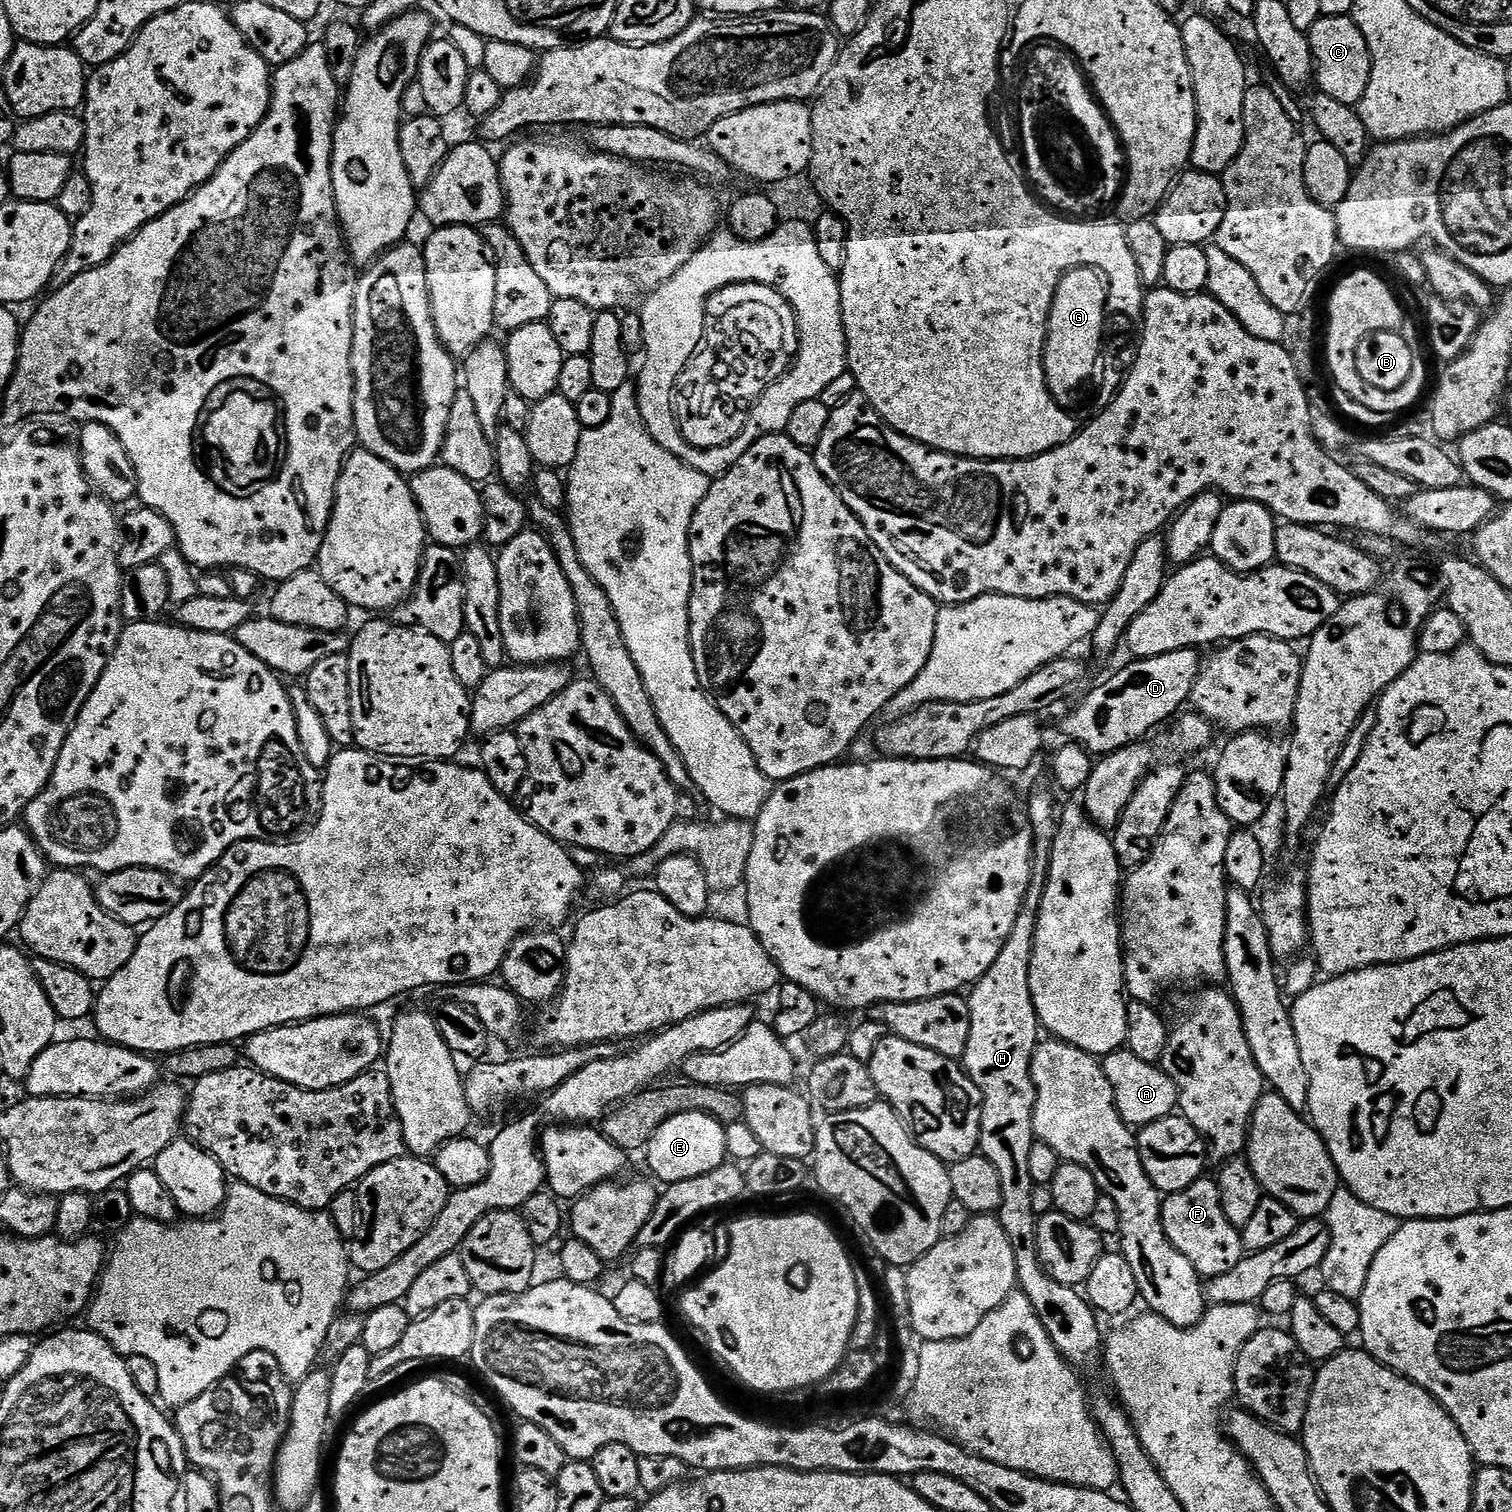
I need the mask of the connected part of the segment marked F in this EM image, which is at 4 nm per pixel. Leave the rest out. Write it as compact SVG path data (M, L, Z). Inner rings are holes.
M1201 1178L1186 1186L1186 1190L1167 1193L1160 1209L1166 1238L1170 1238L1176 1249L1190 1258L1190 1266L1194 1266L1201 1277L1226 1274L1244 1259L1246 1253L1240 1241L1240 1229L1232 1225L1230 1218L1226 1218L1226 1210L1222 1210L1222 1198L1215 1179Z

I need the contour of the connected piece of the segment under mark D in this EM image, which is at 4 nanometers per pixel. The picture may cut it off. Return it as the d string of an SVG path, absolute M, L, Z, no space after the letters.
M1187 648L1131 662L1105 684L1098 685L1064 720L1064 732L1068 735L1065 737L1071 743L1080 744L1093 757L1108 756L1119 748L1143 741L1151 728L1167 725L1181 711L1179 708L1191 701L1202 656L1197 649Z

